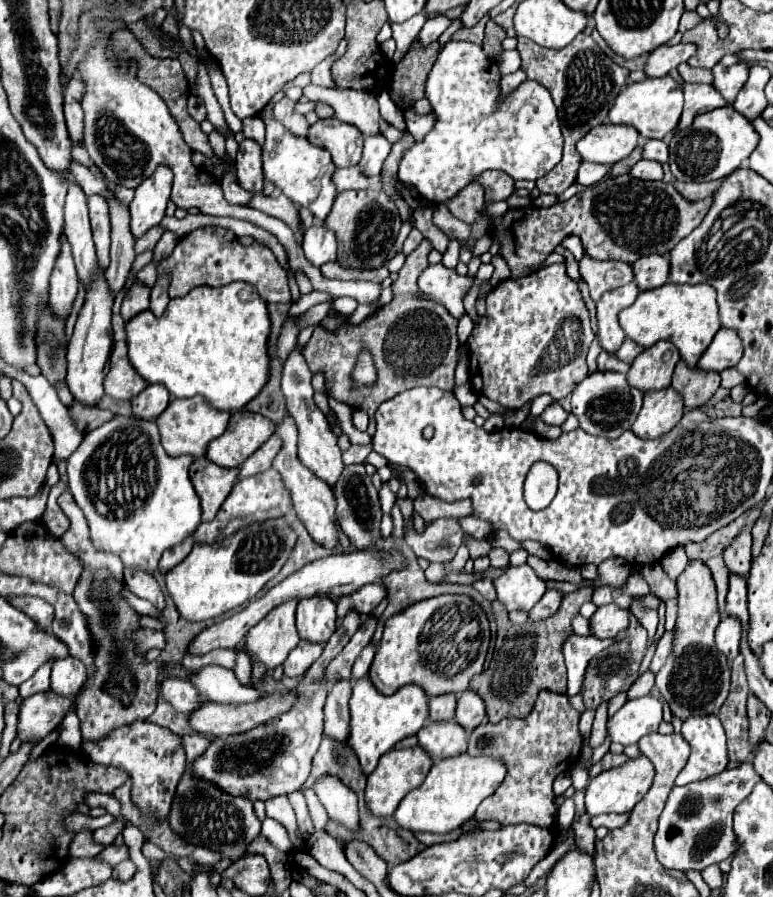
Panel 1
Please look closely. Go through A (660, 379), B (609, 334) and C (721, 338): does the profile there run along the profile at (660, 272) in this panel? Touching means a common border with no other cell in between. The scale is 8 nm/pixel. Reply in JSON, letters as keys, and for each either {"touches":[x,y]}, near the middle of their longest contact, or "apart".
{"A":"apart","B":{"touches":[636,285]},"C":"apart"}

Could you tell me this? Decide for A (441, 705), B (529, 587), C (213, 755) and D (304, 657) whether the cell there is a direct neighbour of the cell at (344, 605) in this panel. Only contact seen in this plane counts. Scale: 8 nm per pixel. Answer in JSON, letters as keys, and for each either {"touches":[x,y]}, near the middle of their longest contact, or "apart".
{"A":"apart","B":"apart","C":{"touches":[354,610]},"D":"apart"}

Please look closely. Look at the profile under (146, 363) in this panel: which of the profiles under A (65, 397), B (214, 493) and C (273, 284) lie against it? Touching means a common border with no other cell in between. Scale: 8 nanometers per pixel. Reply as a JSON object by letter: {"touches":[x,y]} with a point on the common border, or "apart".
{"A":"apart","B":"apart","C":{"touches":[222,285]}}

